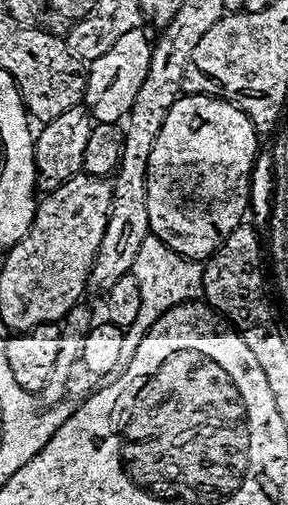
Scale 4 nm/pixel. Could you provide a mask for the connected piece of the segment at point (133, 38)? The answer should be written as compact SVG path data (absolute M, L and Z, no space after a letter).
M145 29L124 32L112 48L104 52L97 60L89 63L86 75L86 92L84 105L95 123L121 123L129 115L132 104L136 100L136 92L140 92L140 84L144 84L144 76L148 76L148 64L152 49L151 39L146 39Z

